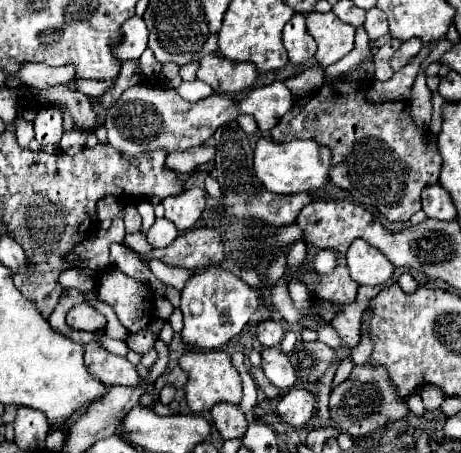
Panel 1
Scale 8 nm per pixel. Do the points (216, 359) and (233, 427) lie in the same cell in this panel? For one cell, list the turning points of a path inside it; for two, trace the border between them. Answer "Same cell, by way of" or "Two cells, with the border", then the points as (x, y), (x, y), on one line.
Two cells, with the border (211, 411), (211, 408), (213, 408), (213, 406), (216, 406), (221, 402), (228, 402), (229, 404), (239, 405)

